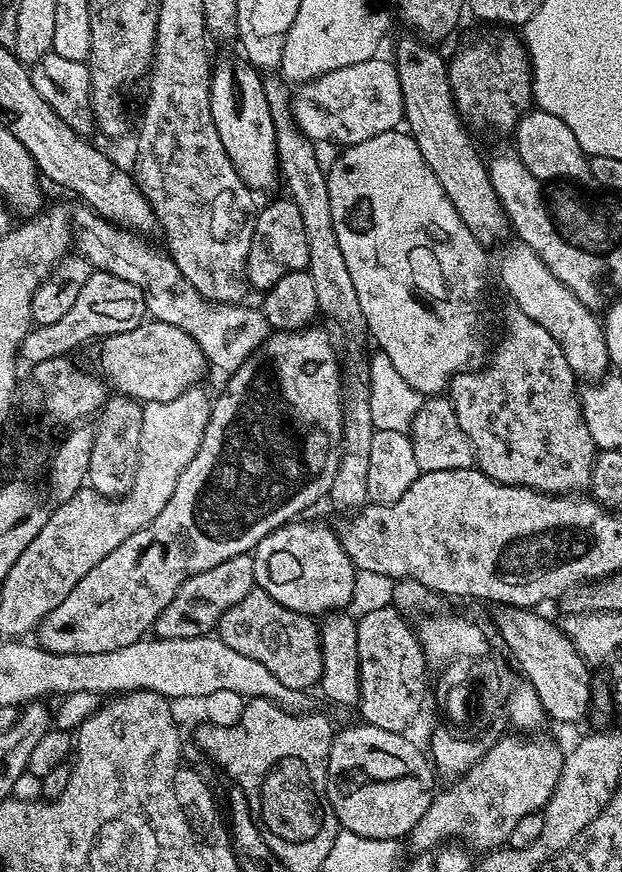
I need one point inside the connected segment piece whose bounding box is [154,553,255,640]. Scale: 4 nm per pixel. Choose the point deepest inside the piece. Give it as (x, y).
(196, 610)

